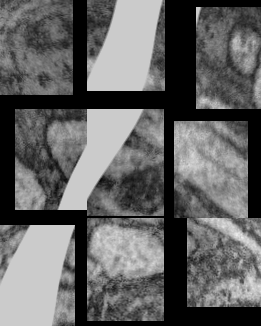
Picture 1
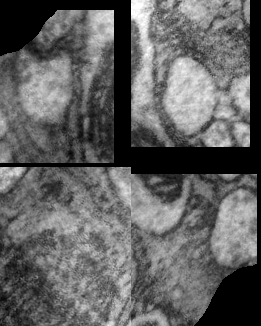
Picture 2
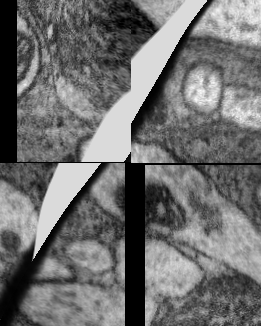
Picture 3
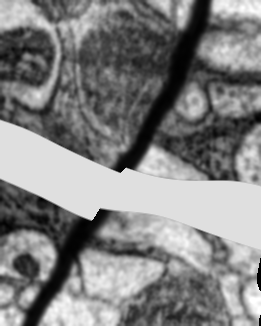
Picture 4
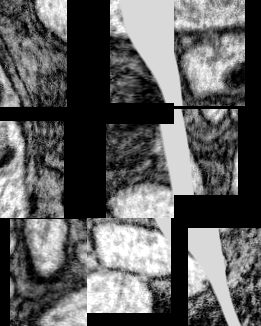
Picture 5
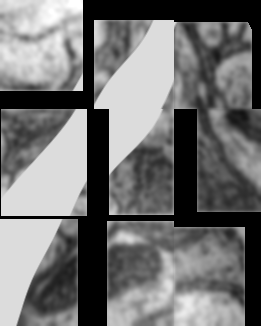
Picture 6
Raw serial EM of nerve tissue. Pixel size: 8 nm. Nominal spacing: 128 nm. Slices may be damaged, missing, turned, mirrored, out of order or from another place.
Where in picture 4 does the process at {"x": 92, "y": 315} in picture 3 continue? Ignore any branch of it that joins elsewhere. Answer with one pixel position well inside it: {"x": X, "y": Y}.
{"x": 77, "y": 325}

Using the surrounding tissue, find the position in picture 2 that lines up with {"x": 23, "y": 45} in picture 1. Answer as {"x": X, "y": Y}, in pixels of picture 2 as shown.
{"x": 102, "y": 274}

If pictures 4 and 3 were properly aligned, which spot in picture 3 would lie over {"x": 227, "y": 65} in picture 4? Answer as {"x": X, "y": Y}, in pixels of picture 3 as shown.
{"x": 241, "y": 87}

